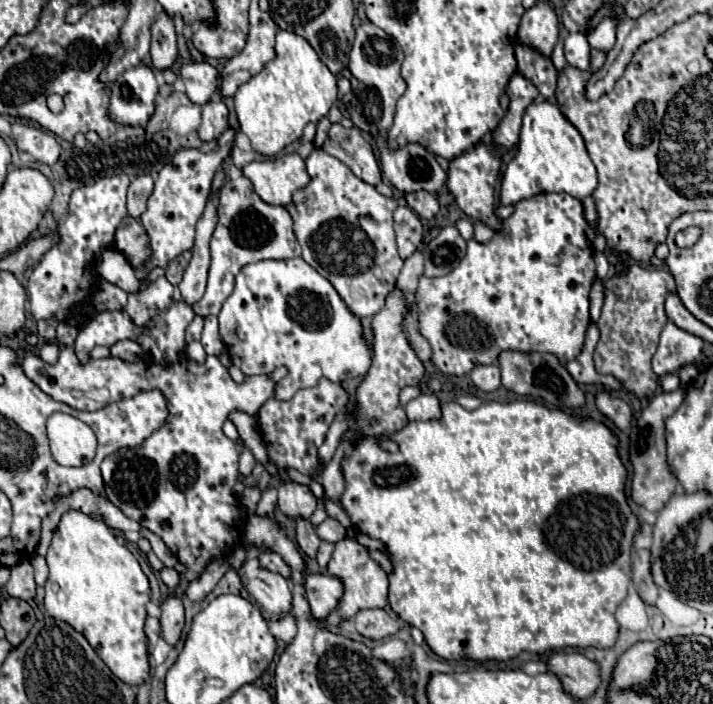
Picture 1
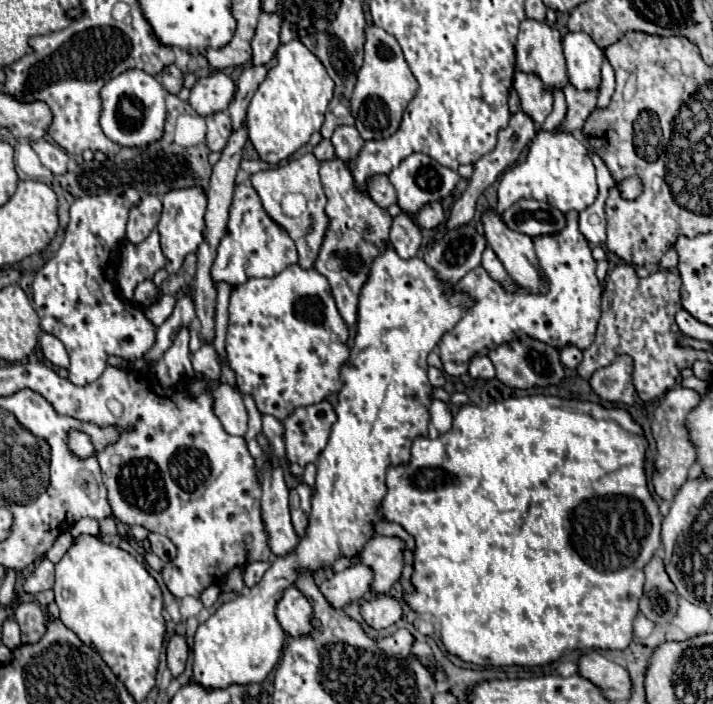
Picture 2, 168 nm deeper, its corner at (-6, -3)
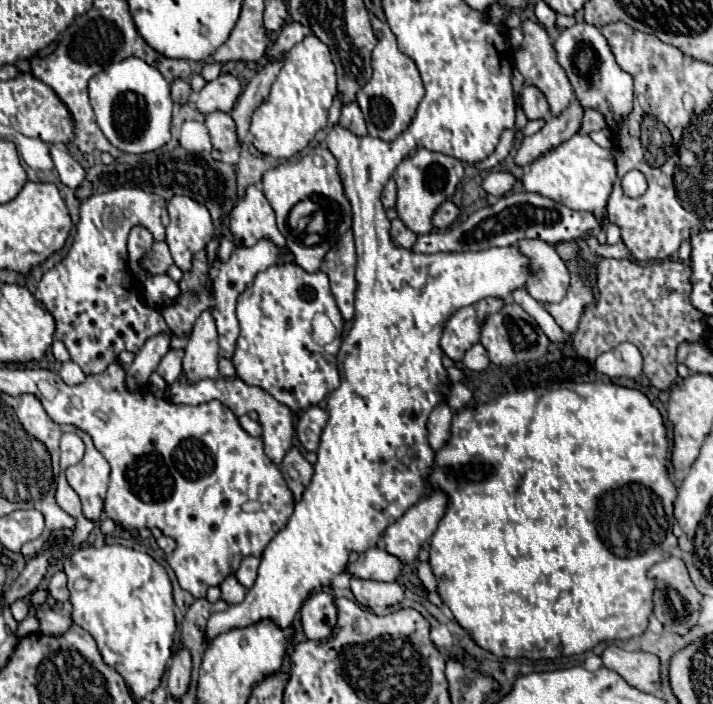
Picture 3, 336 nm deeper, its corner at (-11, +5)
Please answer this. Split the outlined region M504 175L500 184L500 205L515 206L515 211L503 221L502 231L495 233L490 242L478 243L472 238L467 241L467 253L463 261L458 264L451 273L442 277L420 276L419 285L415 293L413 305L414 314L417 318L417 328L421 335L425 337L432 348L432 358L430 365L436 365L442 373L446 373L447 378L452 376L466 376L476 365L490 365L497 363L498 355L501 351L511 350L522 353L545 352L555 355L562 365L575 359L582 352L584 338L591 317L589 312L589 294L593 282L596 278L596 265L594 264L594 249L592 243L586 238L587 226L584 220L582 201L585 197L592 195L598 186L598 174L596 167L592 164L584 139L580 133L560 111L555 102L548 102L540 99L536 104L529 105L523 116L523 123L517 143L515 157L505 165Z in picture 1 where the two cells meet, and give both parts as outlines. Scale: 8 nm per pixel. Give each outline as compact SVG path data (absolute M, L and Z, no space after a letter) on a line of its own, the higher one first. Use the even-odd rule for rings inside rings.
M540 99L527 107L516 155L505 165L505 169L499 183L500 205L515 206L519 201L540 193L566 193L582 202L598 186L596 167L590 160L584 139L554 101Z
M540 193L539 196L530 197L528 200L519 201L515 205L515 211L503 221L502 231L495 233L490 242L478 243L472 238L467 241L467 253L463 261L458 264L451 273L442 277L420 276L419 285L415 293L413 305L414 314L417 318L417 328L425 337L432 348L430 365L436 365L447 378L452 376L466 376L476 365L490 365L497 363L501 351L511 350L522 353L545 352L555 355L562 365L575 359L582 352L584 338L591 317L589 312L589 294L596 278L596 265L594 264L594 249L592 243L586 238L586 220L582 202L566 193Z

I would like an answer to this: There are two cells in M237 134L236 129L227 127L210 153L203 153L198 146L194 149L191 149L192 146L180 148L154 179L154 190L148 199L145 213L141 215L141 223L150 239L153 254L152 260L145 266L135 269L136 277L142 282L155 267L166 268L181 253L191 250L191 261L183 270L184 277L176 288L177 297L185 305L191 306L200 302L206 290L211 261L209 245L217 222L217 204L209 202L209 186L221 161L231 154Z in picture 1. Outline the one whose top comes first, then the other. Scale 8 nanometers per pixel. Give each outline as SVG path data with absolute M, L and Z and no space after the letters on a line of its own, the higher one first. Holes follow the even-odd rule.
M227 127L218 137L216 147L210 153L203 153L198 146L191 149L180 148L172 160L165 164L154 179L154 190L147 202L147 209L141 215L141 223L150 239L152 260L145 266L135 269L136 277L142 282L155 267L166 268L169 262L175 261L181 253L194 246L195 228L202 218L205 205L209 202L209 186L221 161L231 154L238 131Z
M208 202L205 205L202 218L198 220L195 228L192 257L186 269L183 270L183 279L177 285L177 297L185 305L194 305L200 302L208 280L210 266L210 239L217 222L217 204Z

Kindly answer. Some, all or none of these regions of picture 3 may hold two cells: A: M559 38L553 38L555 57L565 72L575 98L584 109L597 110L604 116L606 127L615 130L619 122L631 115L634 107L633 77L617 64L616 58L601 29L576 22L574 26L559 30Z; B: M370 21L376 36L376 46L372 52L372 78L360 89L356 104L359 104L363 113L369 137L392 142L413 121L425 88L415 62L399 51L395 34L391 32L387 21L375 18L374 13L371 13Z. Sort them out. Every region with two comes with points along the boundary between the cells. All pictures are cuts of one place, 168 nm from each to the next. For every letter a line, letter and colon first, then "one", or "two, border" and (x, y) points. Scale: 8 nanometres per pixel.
A: one
B: one

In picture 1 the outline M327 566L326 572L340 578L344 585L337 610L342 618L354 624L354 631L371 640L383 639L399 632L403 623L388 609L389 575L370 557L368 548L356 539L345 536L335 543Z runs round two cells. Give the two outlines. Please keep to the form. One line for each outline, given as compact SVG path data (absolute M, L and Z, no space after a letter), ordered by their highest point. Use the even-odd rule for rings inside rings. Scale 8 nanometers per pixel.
M345 536L335 543L327 566L326 572L340 578L344 585L344 593L337 608L342 618L352 621L361 609L388 608L389 575L370 557L368 548L358 543L356 539Z
M388 608L361 609L352 618L354 631L371 640L395 635L403 623Z

